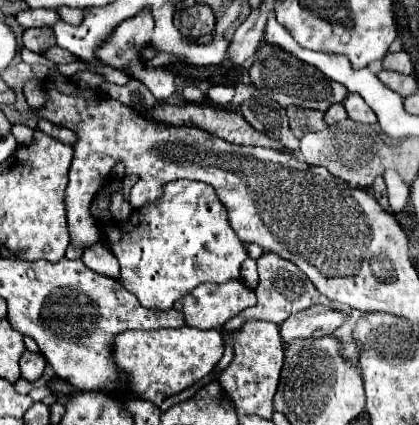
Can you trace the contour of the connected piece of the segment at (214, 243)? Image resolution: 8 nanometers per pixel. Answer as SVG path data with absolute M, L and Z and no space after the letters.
M178 179L162 187L162 195L140 209L134 209L128 221L112 221L112 213L100 211L98 221L104 231L106 245L112 249L120 263L120 283L126 291L138 297L144 307L170 309L178 299L186 297L200 283L228 283L240 279L240 267L248 259L246 245L238 239L236 231L230 227L228 211L216 197L212 185L202 181Z

